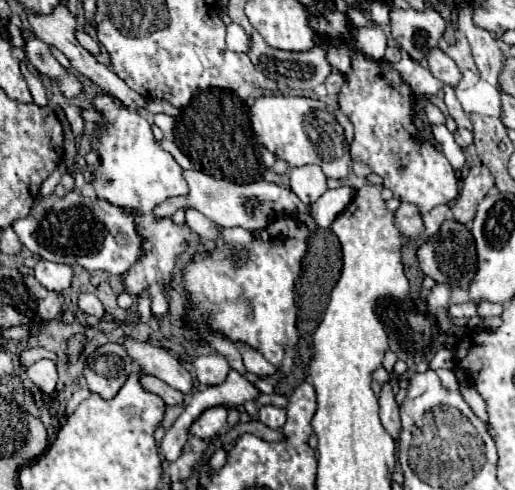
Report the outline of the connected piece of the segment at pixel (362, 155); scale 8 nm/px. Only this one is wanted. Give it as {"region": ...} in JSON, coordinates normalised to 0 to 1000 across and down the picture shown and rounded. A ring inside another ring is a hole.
{"region":[[[691,110],[683,118],[683,143],[668,151],[668,159],[672,171],[664,176],[656,208],[687,257],[683,322],[715,335],[722,351],[746,363],[746,380],[757,384],[769,404],[816,420],[819,437],[850,416],[878,412],[889,396],[882,343],[847,298],[816,286],[800,237],[804,192],[796,176],[781,167],[777,151],[761,143],[753,127],[726,127],[707,110]]]}

